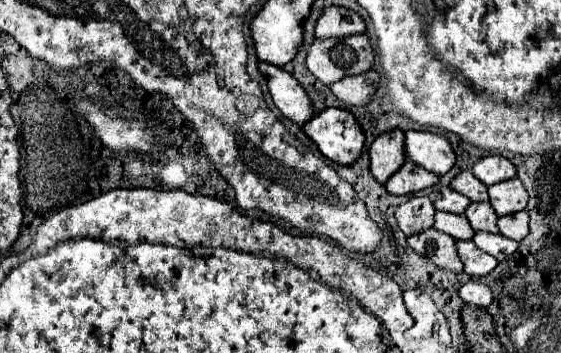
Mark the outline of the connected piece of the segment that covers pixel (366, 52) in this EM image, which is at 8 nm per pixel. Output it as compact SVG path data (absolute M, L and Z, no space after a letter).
M364 34L326 40L316 38L306 56L306 68L324 84L362 74L370 70L372 62L374 50Z

